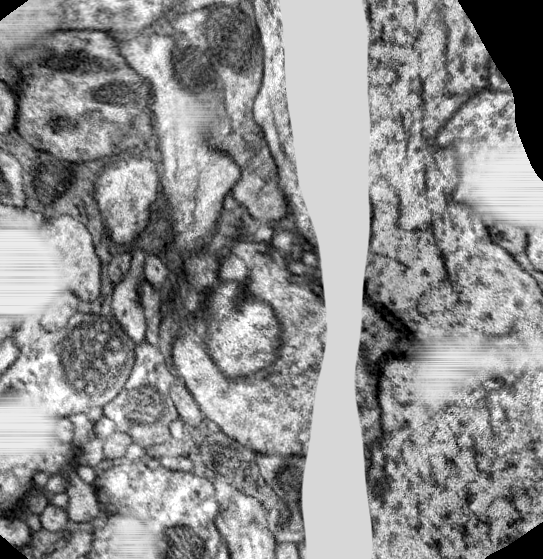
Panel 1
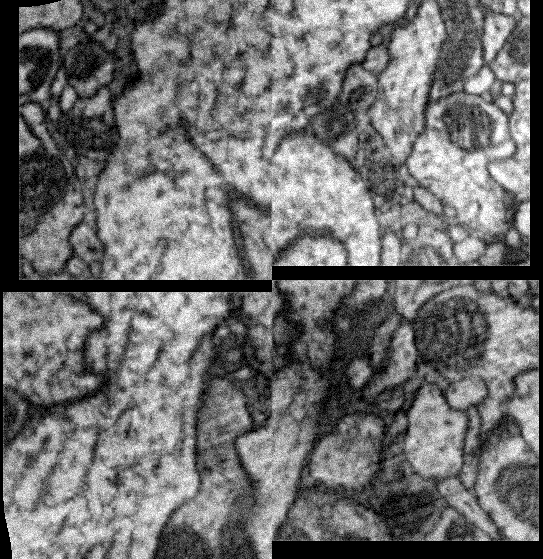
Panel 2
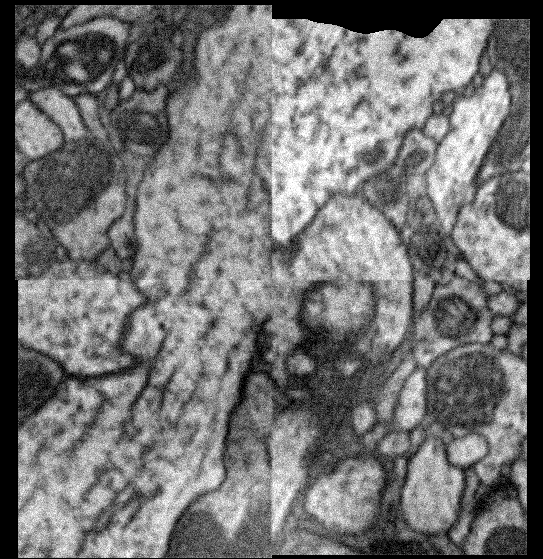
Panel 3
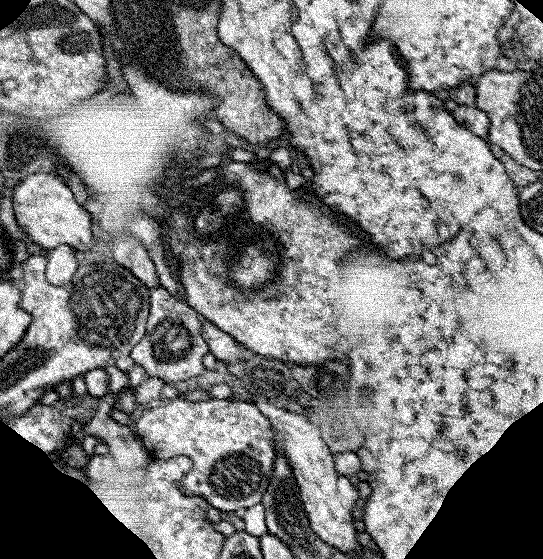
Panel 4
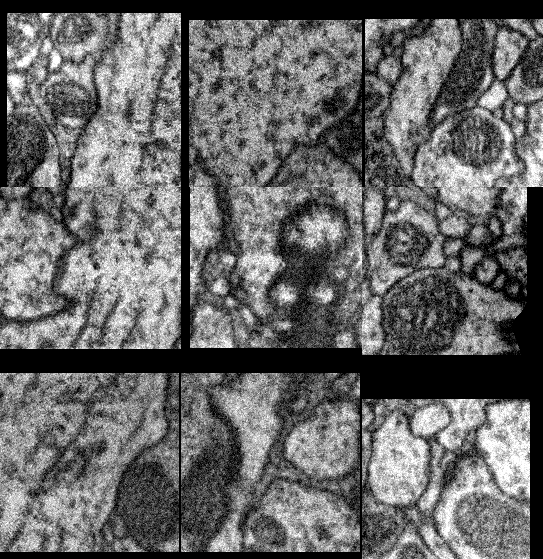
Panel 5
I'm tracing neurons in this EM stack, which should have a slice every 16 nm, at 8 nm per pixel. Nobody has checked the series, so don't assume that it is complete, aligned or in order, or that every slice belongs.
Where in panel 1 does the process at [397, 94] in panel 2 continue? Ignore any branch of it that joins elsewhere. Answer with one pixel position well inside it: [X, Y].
[241, 523]

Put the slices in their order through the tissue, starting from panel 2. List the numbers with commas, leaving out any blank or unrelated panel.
2, 1, 3, 5, 4

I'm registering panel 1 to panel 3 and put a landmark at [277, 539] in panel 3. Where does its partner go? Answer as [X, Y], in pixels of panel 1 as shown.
[155, 119]

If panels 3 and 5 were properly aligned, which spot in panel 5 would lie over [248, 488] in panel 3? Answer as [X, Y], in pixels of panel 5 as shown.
[191, 438]

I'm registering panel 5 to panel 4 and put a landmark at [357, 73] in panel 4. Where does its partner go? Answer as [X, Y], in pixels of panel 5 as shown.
[99, 290]

